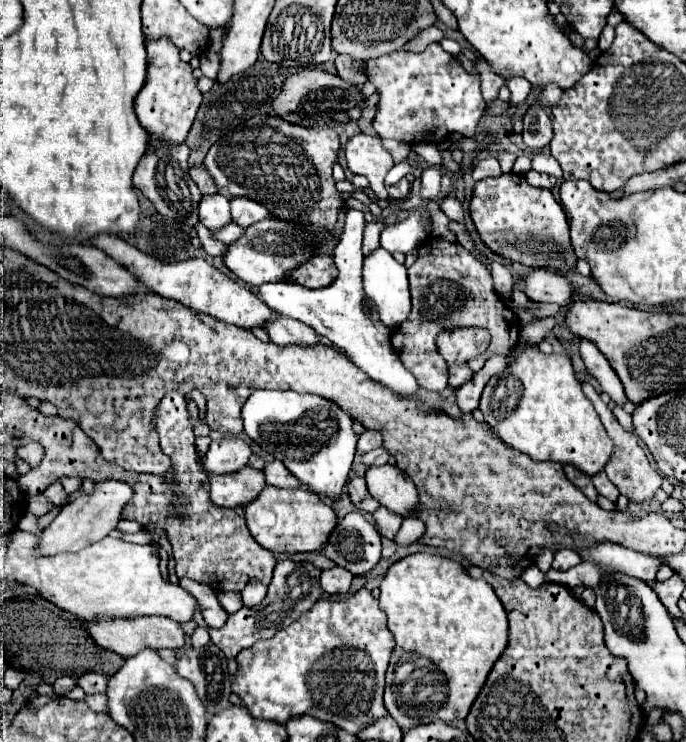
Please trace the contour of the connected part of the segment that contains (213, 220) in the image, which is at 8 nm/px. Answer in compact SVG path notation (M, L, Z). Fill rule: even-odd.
M222 194L202 196L202 200L200 200L200 222L212 232L228 226L232 222L230 200Z

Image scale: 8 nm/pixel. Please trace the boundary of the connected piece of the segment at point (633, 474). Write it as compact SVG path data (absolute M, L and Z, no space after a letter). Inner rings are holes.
M582 382L582 390L584 390L584 394L590 398L590 402L594 404L598 416L602 418L602 424L604 424L606 432L608 432L610 438L614 440L614 454L612 454L610 462L606 464L604 472L606 472L608 478L618 486L620 494L624 494L628 500L632 500L632 502L644 502L644 500L654 498L654 494L656 494L656 490L660 490L660 484L662 484L664 478L650 466L648 456L646 456L646 450L640 446L640 438L638 438L634 432L628 432L626 428L622 428L622 424L616 420L616 416L614 416L612 410L608 408L608 404L602 402L600 394L598 394L588 382Z

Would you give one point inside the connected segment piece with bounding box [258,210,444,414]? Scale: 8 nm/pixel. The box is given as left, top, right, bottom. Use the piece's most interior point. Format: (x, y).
(335, 312)

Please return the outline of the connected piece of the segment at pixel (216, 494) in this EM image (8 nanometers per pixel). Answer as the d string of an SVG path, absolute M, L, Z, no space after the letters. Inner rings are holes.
M244 466L232 474L212 474L208 468L204 468L204 472L210 484L210 500L224 508L248 504L266 486L262 470L252 466Z

